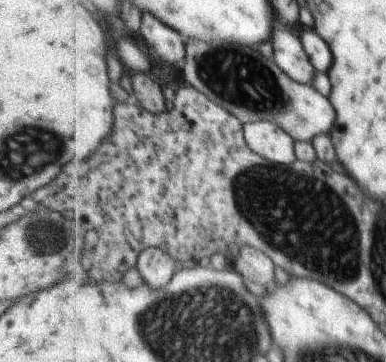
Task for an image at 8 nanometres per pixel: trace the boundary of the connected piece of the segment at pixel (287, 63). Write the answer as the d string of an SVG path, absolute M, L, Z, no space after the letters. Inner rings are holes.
M279 27L274 32L274 39L271 44L273 60L291 78L312 86L316 68L310 61L298 32L287 27Z

